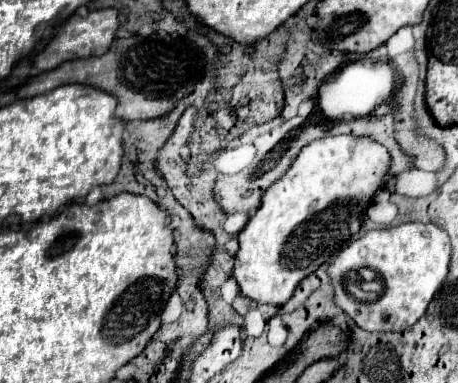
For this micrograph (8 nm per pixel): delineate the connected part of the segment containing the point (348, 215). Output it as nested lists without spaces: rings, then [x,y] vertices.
[[[327,136],[301,148],[293,166],[263,194],[257,214],[239,232],[233,278],[241,294],[259,304],[285,304],[303,278],[359,234],[373,196],[385,186],[389,166],[389,150],[367,136]]]

